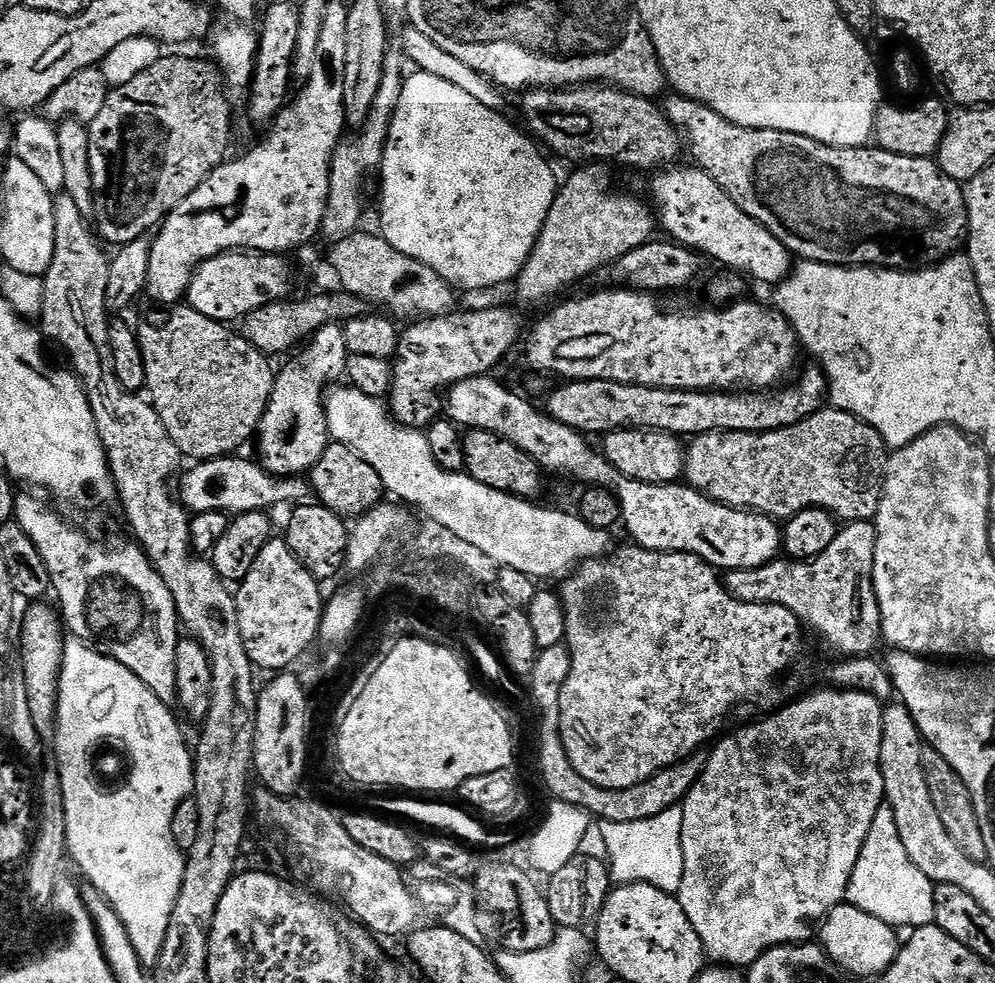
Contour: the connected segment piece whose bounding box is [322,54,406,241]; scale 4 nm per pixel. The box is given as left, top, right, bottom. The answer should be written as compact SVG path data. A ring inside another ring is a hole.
M396 54L389 55L384 62L384 77L382 86L378 86L378 98L374 100L372 113L369 114L367 122L359 125L358 130L352 137L341 139L340 145L336 147L336 153L332 155L332 169L330 170L330 194L326 202L326 214L324 215L323 235L332 236L333 241L343 240L346 236L352 236L360 227L360 219L364 216L364 183L368 180L368 172L381 167L384 163L384 148L388 145L388 127L392 122L392 115L398 106L398 100L404 89L405 73L400 73L400 60Z

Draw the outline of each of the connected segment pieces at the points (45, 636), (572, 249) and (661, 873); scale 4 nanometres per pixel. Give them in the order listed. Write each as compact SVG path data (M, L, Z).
M34 602L27 607L29 609L22 620L20 654L22 683L26 686L30 714L33 715L41 745L50 746L56 741L57 696L60 689L61 666L64 664L66 630L62 628L61 615L46 605L44 602Z
M600 162L577 167L576 173L559 185L534 250L514 281L522 303L540 304L653 239L652 231L658 228L653 209L624 192L615 192L612 176L604 168Z
M682 807L662 810L654 818L642 822L603 821L599 825L604 848L608 851L606 863L613 885L649 884L663 892L679 893L682 886Z

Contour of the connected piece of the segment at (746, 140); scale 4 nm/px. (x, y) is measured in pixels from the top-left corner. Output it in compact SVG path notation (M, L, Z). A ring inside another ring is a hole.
M669 95L662 104L664 114L668 121L676 127L680 133L683 143L692 151L695 167L700 168L722 190L734 201L739 208L746 210L750 218L754 218L778 242L782 242L793 257L801 261L813 260L819 264L839 264L842 268L894 268L897 270L919 270L929 266L935 266L941 260L948 259L949 256L955 256L961 251L968 235L968 211L966 210L966 198L961 181L950 178L946 175L935 159L927 156L903 156L887 152L885 148L879 146L865 146L862 148L835 148L829 144L818 142L814 138L806 138L802 134L790 134L782 130L770 130L769 128L743 128L737 124L731 124L722 114L710 110L710 106L694 102L685 96Z

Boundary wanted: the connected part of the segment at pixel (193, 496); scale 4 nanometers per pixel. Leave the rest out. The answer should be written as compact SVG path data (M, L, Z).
M240 454L219 456L217 460L197 463L188 473L183 473L184 482L180 496L189 513L198 512L268 512L279 504L295 505L304 502L310 496L310 484L307 479L295 476L275 476L270 474L255 459L243 460Z

